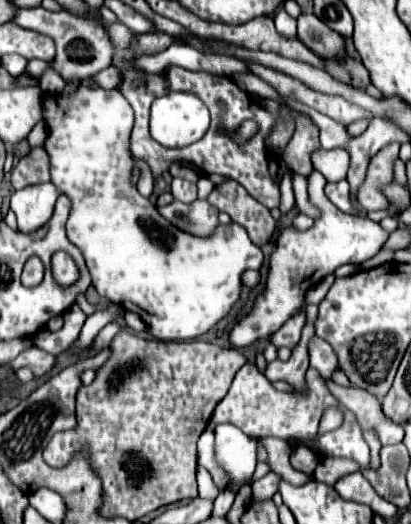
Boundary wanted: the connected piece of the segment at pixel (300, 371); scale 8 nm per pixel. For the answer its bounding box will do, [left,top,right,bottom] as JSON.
[266,325,314,393]

